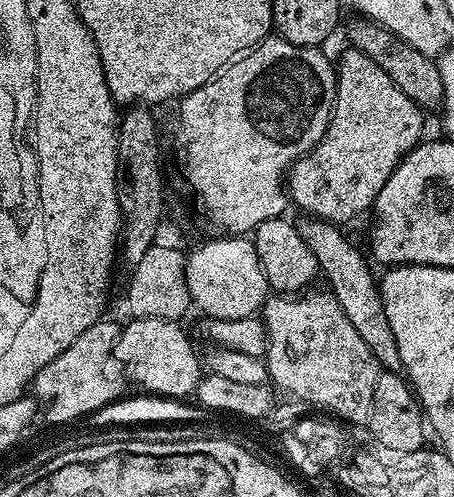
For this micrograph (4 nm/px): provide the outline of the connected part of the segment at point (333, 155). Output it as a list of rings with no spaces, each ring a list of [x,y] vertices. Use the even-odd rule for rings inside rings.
[[[346,49],[335,63],[337,69],[337,92],[333,102],[333,112],[327,129],[317,146],[311,148],[301,159],[293,162],[287,172],[287,195],[299,210],[314,219],[326,219],[328,223],[345,225],[348,219],[361,215],[372,208],[379,189],[387,185],[387,177],[404,161],[408,151],[422,142],[425,119],[422,108],[417,106],[367,53]]]

